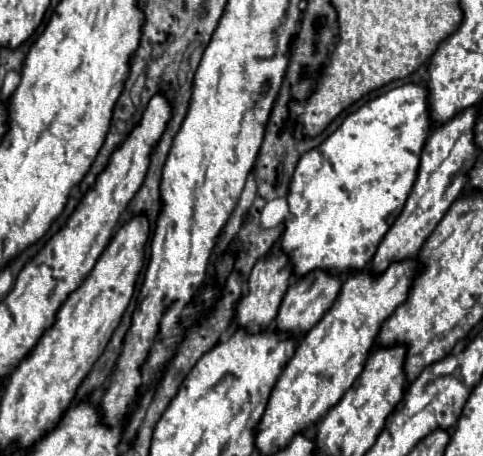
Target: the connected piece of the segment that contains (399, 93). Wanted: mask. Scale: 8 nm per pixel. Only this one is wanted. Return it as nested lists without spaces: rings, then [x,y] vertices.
[[[404,84],[404,86],[398,86],[398,88],[392,88],[384,94],[380,94],[378,98],[366,102],[360,110],[352,112],[350,116],[344,118],[344,124],[340,124],[340,128],[328,136],[328,140],[324,140],[320,146],[312,148],[310,152],[306,152],[296,170],[294,170],[294,176],[292,176],[292,184],[290,184],[290,194],[288,194],[288,206],[290,206],[290,212],[292,212],[292,220],[286,222],[286,228],[284,228],[284,234],[282,234],[282,250],[286,254],[290,254],[292,262],[294,262],[294,270],[296,274],[304,276],[308,274],[310,270],[316,270],[316,268],[322,268],[322,270],[328,270],[328,272],[334,272],[334,274],[344,274],[344,272],[352,272],[352,270],[364,270],[370,266],[376,250],[378,250],[378,242],[382,242],[382,238],[386,236],[386,230],[390,230],[390,226],[396,222],[398,218],[398,210],[402,210],[402,206],[406,204],[406,194],[410,194],[414,182],[416,182],[416,176],[418,176],[418,158],[424,150],[424,144],[428,140],[432,132],[432,118],[430,118],[430,104],[428,104],[428,88],[424,84]]]

